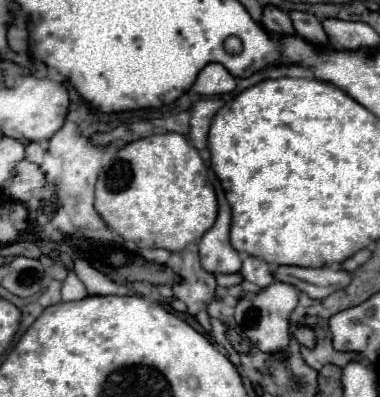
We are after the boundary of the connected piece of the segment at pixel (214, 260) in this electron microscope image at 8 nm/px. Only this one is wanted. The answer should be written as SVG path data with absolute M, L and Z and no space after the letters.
M212 181L218 195L218 219L204 233L204 237L198 243L200 249L200 261L202 267L210 273L238 273L242 267L240 255L236 249L232 249L228 233L230 233L230 205L224 197L224 191L220 187L220 181Z

